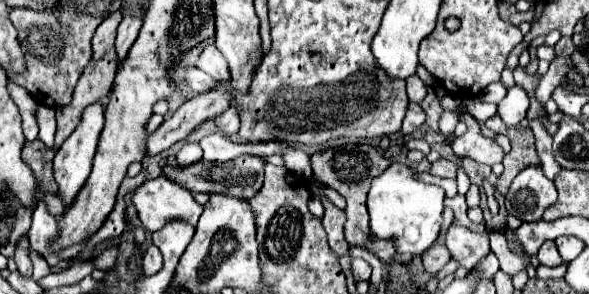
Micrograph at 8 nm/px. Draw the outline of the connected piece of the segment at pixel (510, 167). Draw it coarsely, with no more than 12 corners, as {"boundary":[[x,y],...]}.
{"boundary":[[499,114],[485,122],[509,136],[505,172],[493,186],[505,194],[521,170],[539,164],[529,120],[507,126]]}

